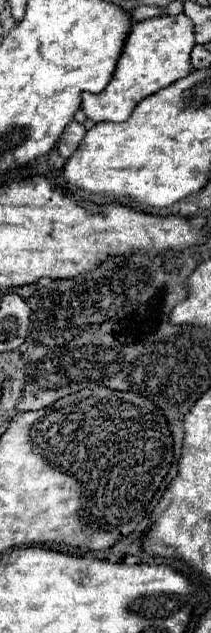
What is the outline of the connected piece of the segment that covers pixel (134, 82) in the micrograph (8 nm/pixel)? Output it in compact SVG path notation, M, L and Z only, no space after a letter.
M157 16L137 22L117 60L117 70L101 94L83 94L81 110L93 122L125 122L133 108L153 92L189 74L191 50L195 46L193 22L185 16Z

